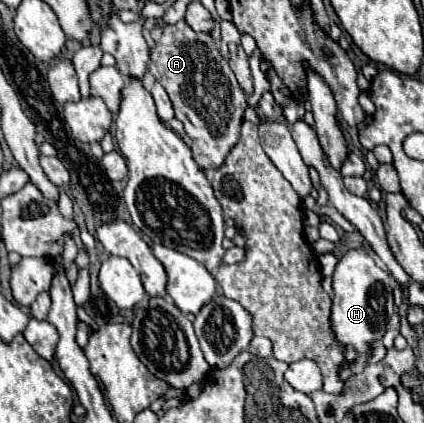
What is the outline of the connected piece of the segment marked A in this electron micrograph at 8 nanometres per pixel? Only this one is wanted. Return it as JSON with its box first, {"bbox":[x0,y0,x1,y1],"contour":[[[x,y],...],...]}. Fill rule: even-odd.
{"bbox":[148,19,246,173],"contour":[[[182,19],[174,25],[164,27],[162,39],[150,51],[148,71],[166,89],[172,105],[174,117],[182,121],[184,131],[192,139],[192,157],[206,173],[224,165],[228,151],[240,139],[240,125],[246,111],[246,95],[236,83],[228,61],[220,55],[214,39],[204,33],[192,31],[192,27]]]}

